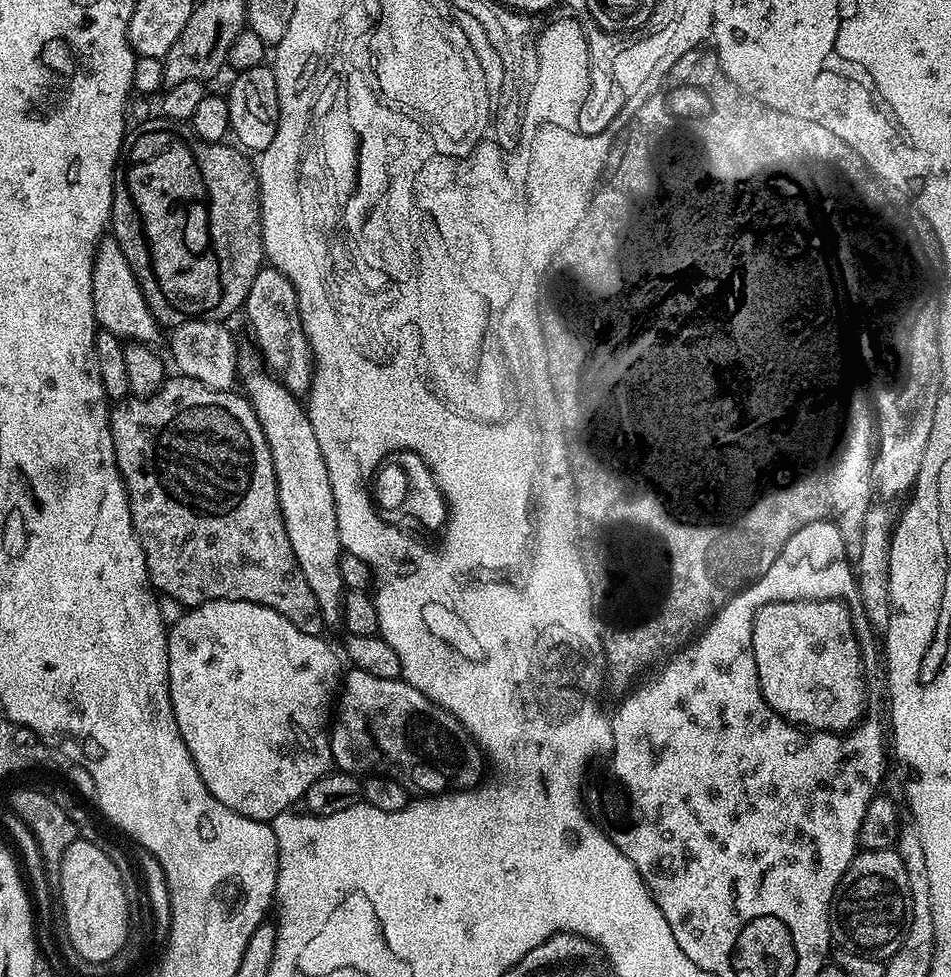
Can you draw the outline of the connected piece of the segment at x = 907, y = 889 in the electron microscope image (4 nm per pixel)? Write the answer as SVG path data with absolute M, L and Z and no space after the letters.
M895 847L857 851L832 899L833 941L849 952L887 958L893 956L910 935L908 919L911 916L913 919L912 887L899 851Z

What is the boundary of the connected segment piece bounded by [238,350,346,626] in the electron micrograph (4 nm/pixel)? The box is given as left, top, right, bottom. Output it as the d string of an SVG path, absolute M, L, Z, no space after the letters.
M249 350L249 352L241 351L238 356L238 380L242 387L243 395L248 397L248 401L252 403L252 409L254 414L258 418L258 422L262 426L262 434L266 434L266 442L270 446L270 456L274 462L274 474L276 475L276 485L278 486L278 502L280 503L280 509L282 510L282 518L284 519L284 525L286 526L286 538L290 538L290 546L294 546L294 558L298 558L298 566L302 570L302 578L306 578L306 586L310 586L310 591L314 594L314 602L316 603L316 611L322 613L324 616L325 625L332 626L332 624L339 625L341 623L340 611L342 610L342 602L344 601L345 586L342 582L342 570L340 569L340 535L338 534L338 514L336 513L336 507L334 506L334 490L330 486L330 474L326 470L326 458L322 458L322 446L318 446L318 434L314 434L314 426L310 422L308 417L307 407L303 403L300 404L297 395L293 392L289 392L267 368L264 367L263 360L255 351Z

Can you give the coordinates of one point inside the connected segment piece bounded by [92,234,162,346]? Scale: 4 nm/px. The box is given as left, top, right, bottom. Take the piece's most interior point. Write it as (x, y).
(119, 307)

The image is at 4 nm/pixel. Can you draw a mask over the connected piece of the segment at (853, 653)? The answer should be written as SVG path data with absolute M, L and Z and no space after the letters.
M779 600L756 611L752 624L752 649L764 701L782 719L813 732L847 733L856 727L869 707L870 689L864 671L865 657L860 656L854 617L842 600Z

